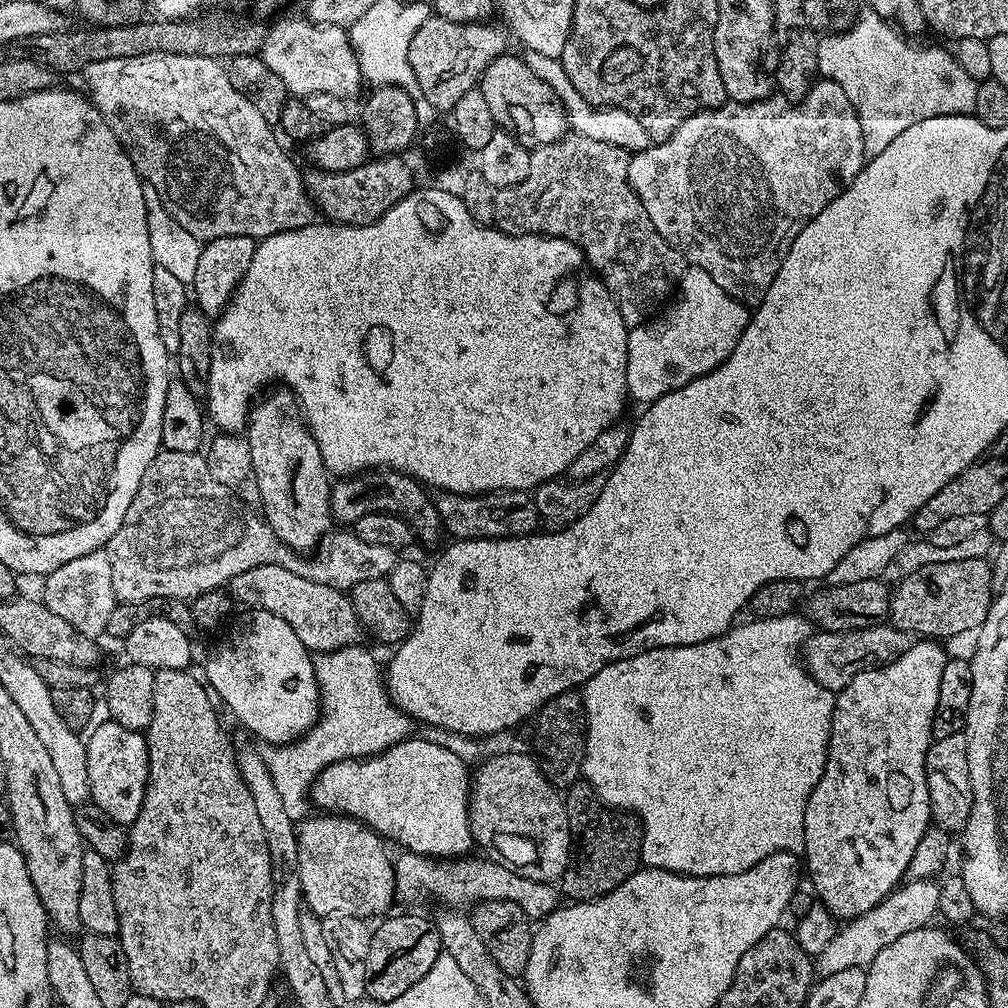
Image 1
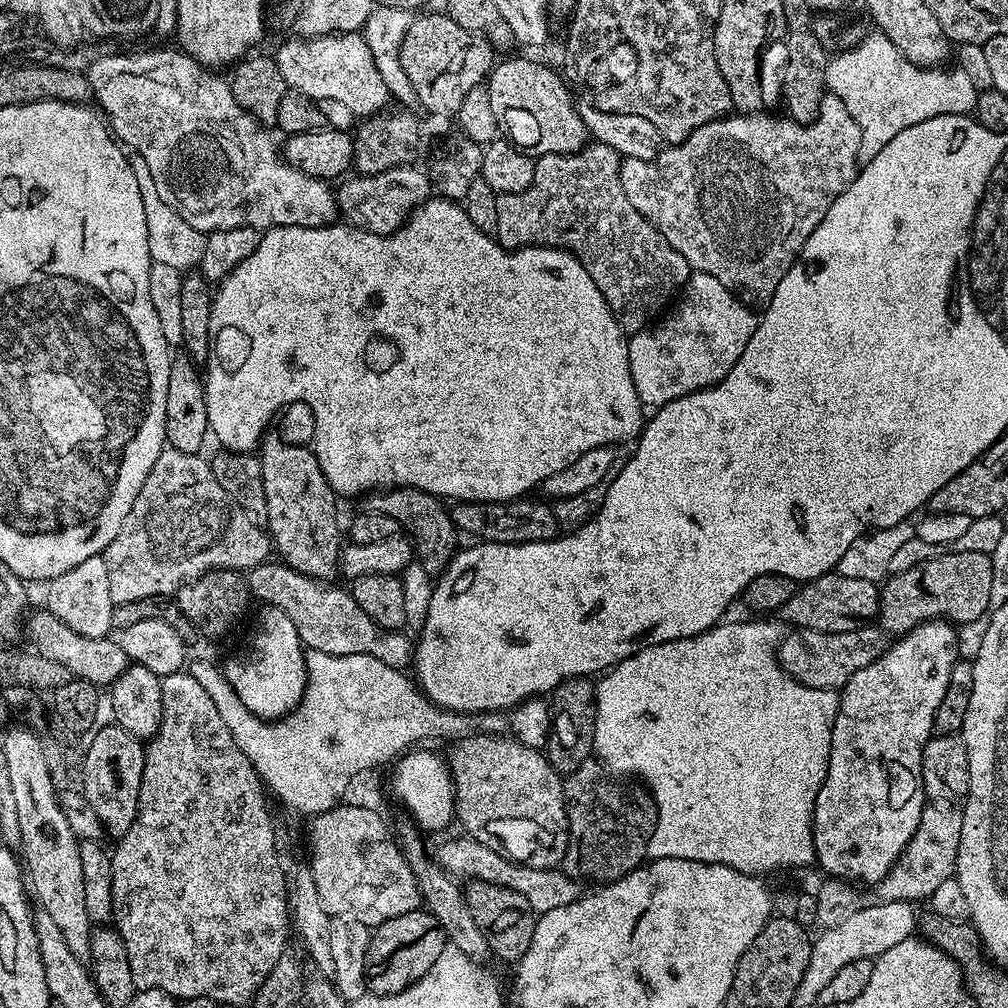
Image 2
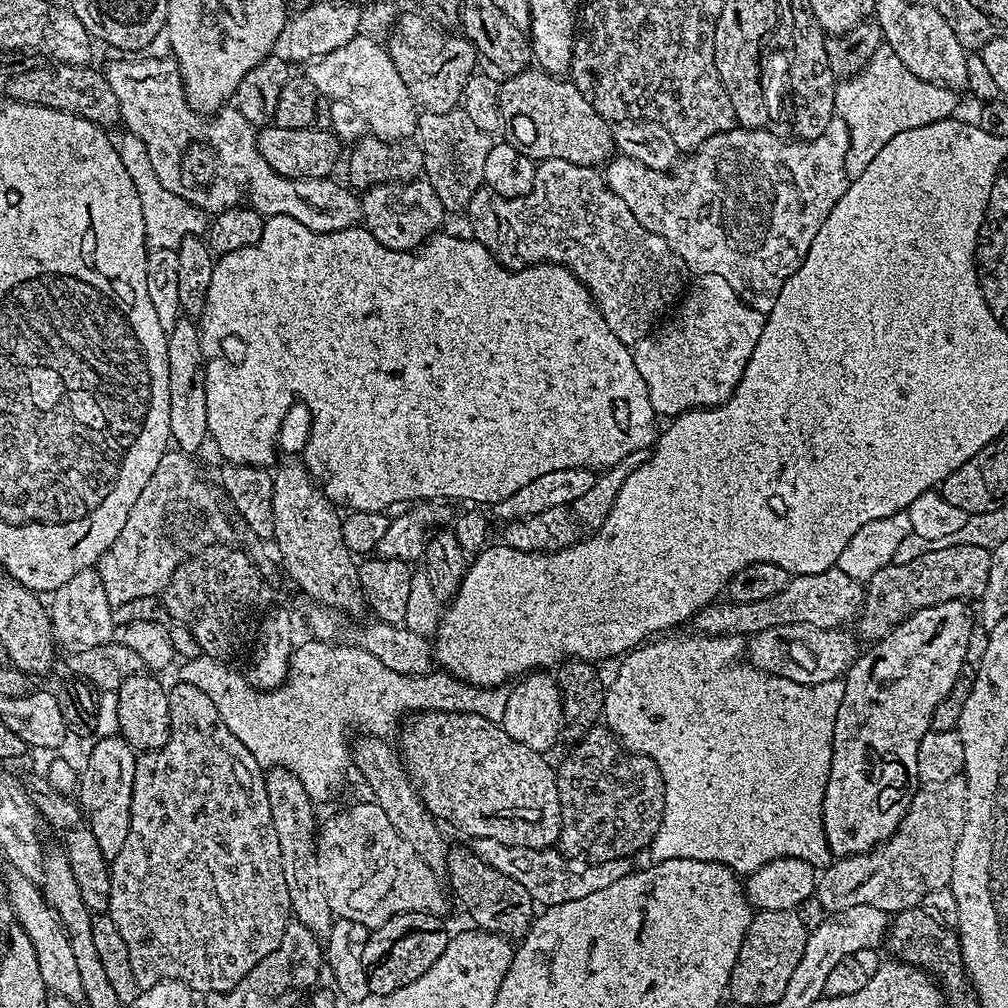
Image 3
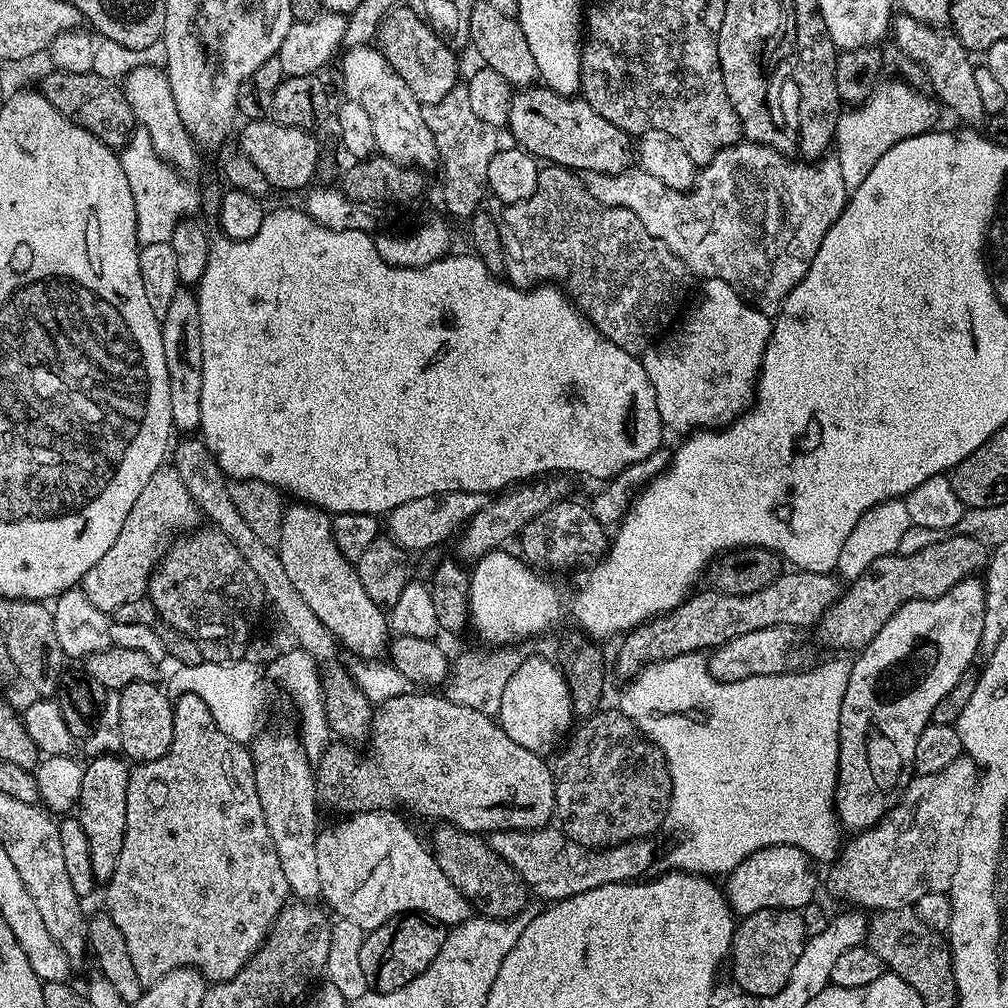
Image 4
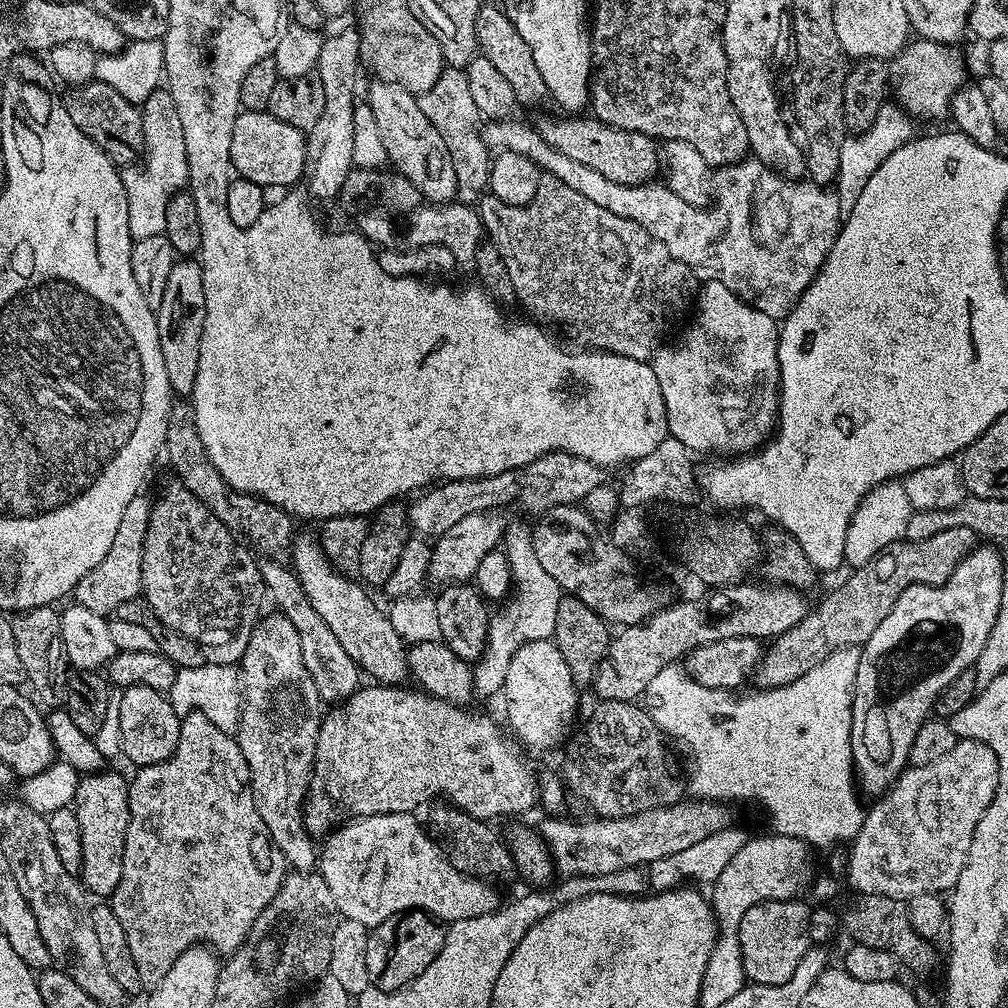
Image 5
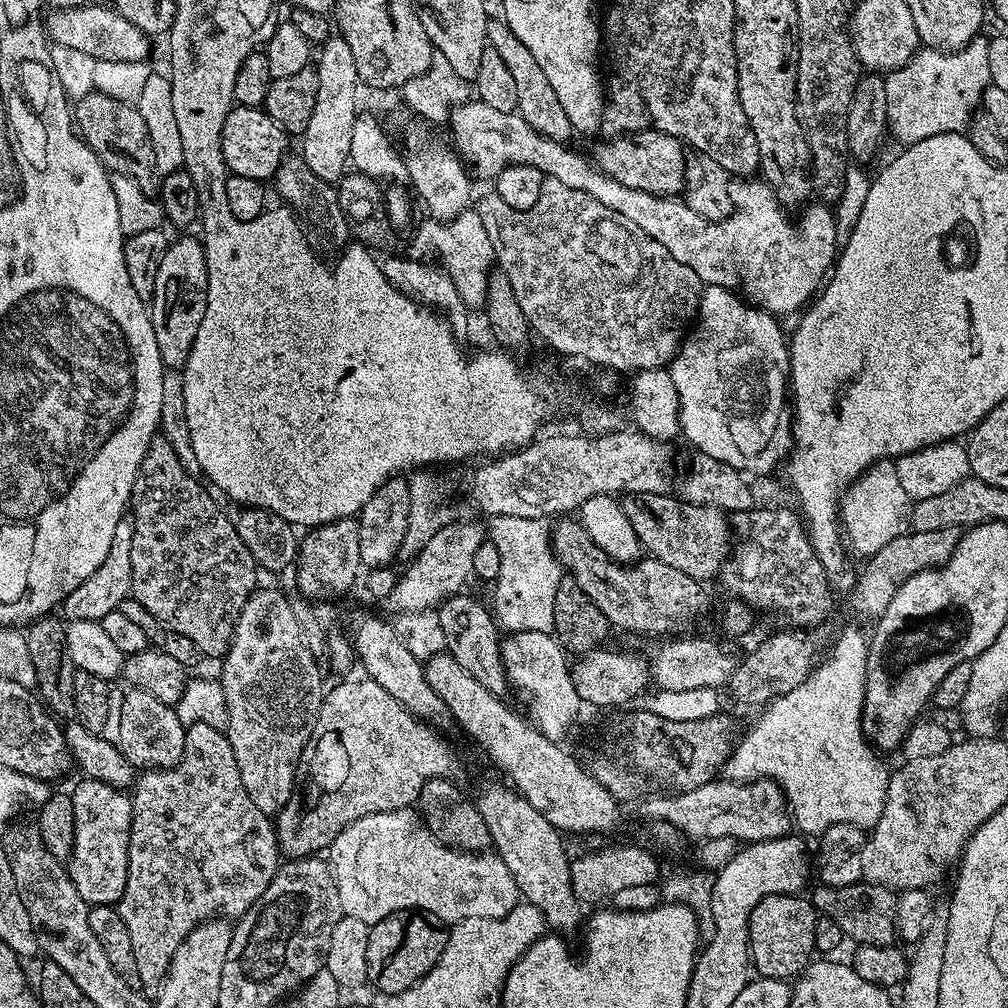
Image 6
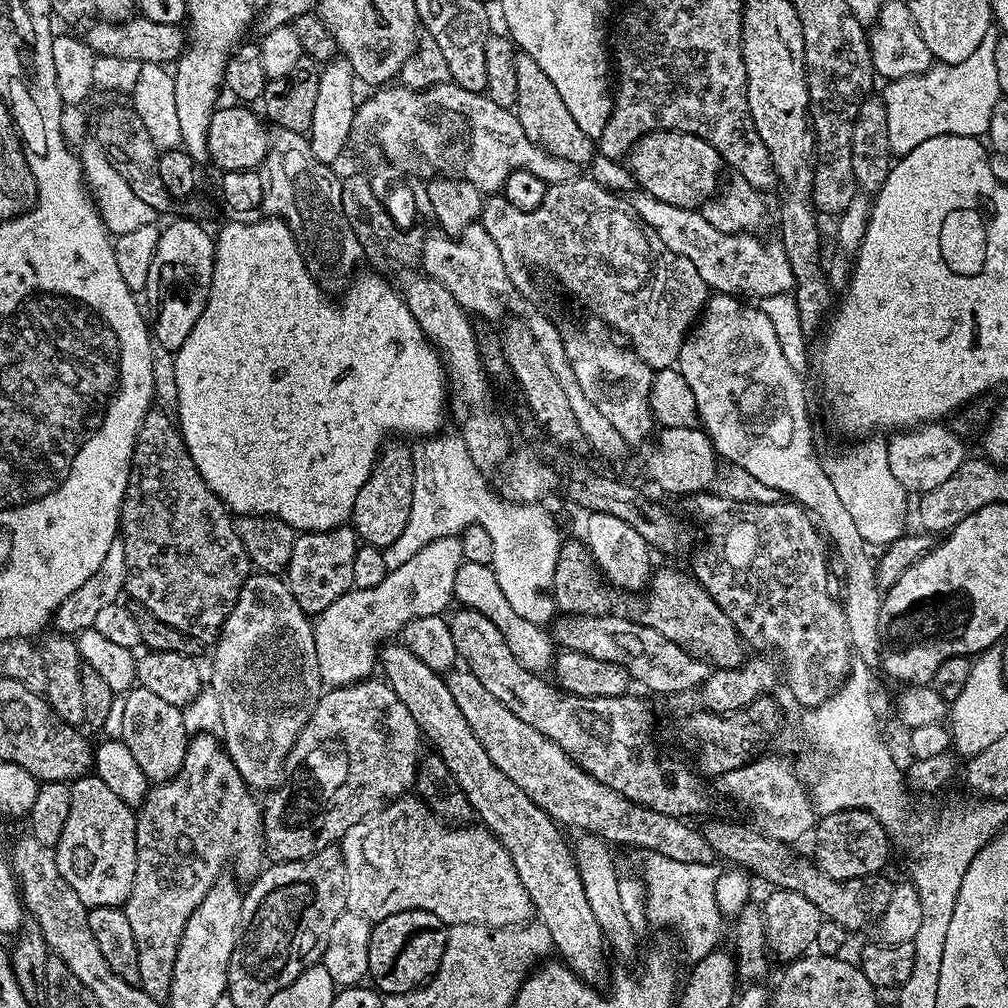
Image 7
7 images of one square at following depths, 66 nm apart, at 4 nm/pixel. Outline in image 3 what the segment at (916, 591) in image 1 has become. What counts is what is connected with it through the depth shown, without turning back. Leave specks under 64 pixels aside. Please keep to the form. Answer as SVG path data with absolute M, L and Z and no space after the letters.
M945 543L942 550L930 550L909 564L886 565L874 574L874 578L866 581L864 611L858 617L859 639L875 642L886 638L886 634L918 610L926 610L942 602L975 601L986 590L986 582L990 582L991 561L991 551L982 546L950 546Z

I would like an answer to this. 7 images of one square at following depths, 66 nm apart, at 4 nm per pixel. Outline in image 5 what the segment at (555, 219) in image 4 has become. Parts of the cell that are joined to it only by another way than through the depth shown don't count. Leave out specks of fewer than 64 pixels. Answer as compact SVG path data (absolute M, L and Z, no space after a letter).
M547 174L541 175L538 194L534 194L534 198L530 198L530 202L526 205L507 205L496 196L485 194L478 201L478 211L487 239L498 250L498 254L502 254L502 262L506 262L506 270L510 270L510 282L514 282L514 294L519 307L524 307L529 312L525 313L537 321L554 320L556 323L569 328L584 343L581 345L587 346L589 349L613 352L619 356L645 362L651 361L657 348L665 343L666 337L664 335L683 318L684 311L687 308L689 311L690 305L693 303L694 288L692 292L692 284L694 285L694 277L691 268L687 268L678 258L674 258L670 254L670 250L666 250L666 246L662 246L662 242L655 240L645 228L638 226L638 222L634 222L630 218L622 218L618 214L610 214L610 210L602 210L602 206L590 202L590 198L578 194L578 190L570 190L570 186L566 186L566 182L562 182L558 178Z

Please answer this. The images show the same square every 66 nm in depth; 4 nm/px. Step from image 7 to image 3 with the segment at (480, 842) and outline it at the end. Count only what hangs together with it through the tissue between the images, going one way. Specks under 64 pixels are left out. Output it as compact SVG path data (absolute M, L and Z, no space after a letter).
M375 802L367 803L352 804L349 808L334 813L318 828L316 838L318 874L322 878L326 902L330 902L333 917L350 922L362 922L362 926L370 930L378 929L390 918L407 912L425 912L431 916L443 917L450 896L442 880L440 885L440 880L436 877L439 875L433 868L426 866L426 862L422 862L422 858L412 846L401 838L398 830L390 826L386 810L382 810Z

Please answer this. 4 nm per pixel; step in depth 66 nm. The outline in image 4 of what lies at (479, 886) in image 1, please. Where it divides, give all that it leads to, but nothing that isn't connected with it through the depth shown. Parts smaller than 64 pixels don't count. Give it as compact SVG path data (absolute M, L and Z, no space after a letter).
M545 826L529 831L494 831L489 833L488 841L491 848L544 902L565 900L607 884L635 882L647 873L644 871L652 864L652 840L648 838L582 850L581 845L572 843L559 827Z

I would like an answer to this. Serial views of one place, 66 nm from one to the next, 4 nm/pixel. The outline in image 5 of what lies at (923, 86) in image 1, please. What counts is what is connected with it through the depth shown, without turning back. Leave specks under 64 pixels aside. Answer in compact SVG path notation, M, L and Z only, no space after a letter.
M886 102L878 110L878 118L864 132L845 135L842 142L842 154L838 158L838 174L834 181L834 191L840 203L841 213L847 214L854 210L854 202L858 202L858 197L862 195L862 190L866 190L866 182L870 182L874 170L894 154L907 140L913 139L912 132L913 117L908 115L900 104L896 102Z

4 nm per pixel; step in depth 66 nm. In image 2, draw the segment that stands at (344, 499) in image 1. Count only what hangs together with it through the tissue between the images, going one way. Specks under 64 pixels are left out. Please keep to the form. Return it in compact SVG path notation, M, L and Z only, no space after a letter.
M390 488L365 495L362 503L363 511L386 514L396 519L397 525L411 539L415 559L433 578L439 578L448 569L448 563L455 558L458 551L458 529L452 520L451 511L441 497L413 488Z

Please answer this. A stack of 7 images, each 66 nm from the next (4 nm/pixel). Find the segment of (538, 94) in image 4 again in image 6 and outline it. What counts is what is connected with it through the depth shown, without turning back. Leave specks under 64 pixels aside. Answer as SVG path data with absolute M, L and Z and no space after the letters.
M649 126L645 132L630 132L601 141L601 144L590 152L590 156L596 167L610 178L614 178L614 182L622 182L622 186L630 186L630 190L642 190L655 196L676 198L685 191L686 148L676 136L667 136Z

